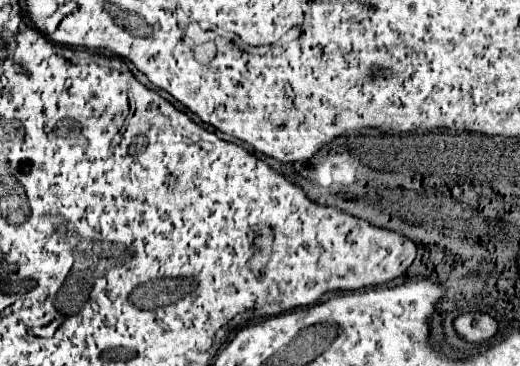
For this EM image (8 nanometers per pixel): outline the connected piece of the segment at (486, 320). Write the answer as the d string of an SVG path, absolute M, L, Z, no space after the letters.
M487 311L463 313L453 321L453 327L455 333L469 343L481 343L485 339L491 339L499 331L497 319Z

